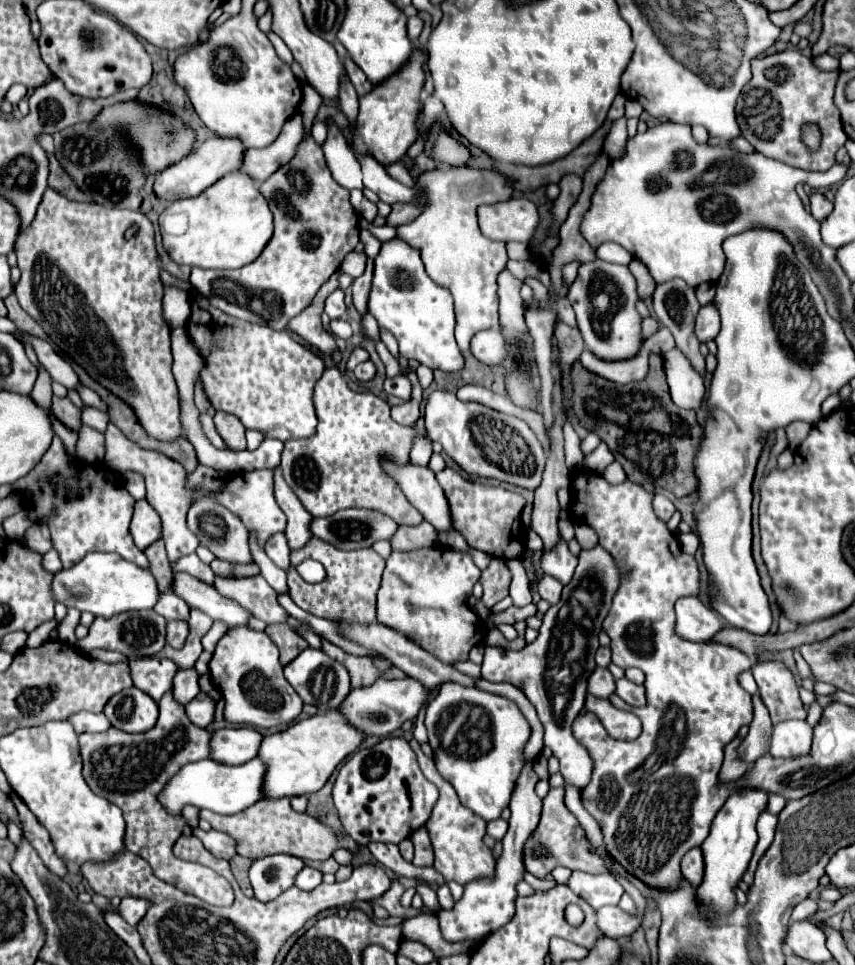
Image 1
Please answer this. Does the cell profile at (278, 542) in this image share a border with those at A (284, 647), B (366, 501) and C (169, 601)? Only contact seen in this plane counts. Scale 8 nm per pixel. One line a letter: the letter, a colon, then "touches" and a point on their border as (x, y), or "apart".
A: apart
B: apart
C: apart

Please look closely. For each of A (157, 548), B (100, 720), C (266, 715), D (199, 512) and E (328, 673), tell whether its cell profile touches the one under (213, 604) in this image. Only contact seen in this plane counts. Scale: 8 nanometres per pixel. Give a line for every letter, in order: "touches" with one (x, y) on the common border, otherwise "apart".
A: touches (171, 580)
B: apart
C: touches (237, 625)
D: apart
E: apart

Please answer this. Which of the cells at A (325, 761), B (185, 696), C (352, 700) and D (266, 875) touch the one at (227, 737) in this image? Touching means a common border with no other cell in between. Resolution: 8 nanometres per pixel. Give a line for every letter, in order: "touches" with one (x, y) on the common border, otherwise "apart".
A: touches (260, 745)
B: apart
C: apart
D: apart

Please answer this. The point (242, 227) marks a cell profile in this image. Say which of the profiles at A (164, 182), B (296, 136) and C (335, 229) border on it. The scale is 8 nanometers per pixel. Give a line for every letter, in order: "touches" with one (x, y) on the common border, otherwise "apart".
A: touches (206, 188)
B: touches (250, 176)
C: touches (261, 251)

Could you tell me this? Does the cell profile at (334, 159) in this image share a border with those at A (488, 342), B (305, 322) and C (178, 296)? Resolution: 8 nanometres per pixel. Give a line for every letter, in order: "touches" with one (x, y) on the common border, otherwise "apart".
A: apart
B: apart
C: apart

